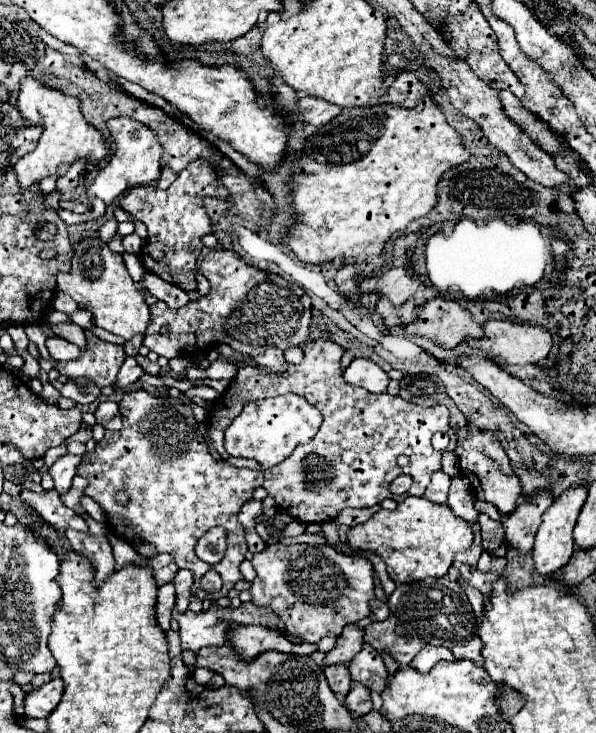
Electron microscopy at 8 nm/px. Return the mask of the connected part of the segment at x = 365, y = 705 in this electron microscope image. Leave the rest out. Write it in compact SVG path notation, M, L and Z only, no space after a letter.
M354 684L352 690L348 692L348 696L344 698L344 704L346 704L348 710L352 710L358 716L368 714L372 710L372 702L370 702L368 688L364 688L362 684Z

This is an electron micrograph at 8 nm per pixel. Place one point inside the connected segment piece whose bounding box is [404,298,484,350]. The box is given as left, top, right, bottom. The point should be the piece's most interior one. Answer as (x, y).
(444, 322)

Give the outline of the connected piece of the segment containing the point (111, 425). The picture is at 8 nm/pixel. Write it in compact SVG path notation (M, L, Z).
M100 402L94 416L96 416L96 422L100 426L104 426L106 430L120 430L122 428L122 416L118 412L116 402Z

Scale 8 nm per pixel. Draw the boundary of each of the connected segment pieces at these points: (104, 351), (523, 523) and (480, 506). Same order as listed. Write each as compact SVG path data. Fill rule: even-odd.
M86 332L88 348L80 352L78 360L72 362L60 362L56 368L60 374L76 380L76 378L88 378L96 386L104 388L114 384L114 378L118 374L118 368L122 366L126 354L124 348L118 344L108 344L90 332Z
M540 492L534 498L522 502L510 516L502 518L502 526L506 532L506 544L518 554L528 554L532 550L532 542L536 530L542 522L542 514L552 504L548 492Z
M476 500L474 508L476 508L476 512L478 512L478 514L488 514L492 520L500 520L500 518L502 518L502 516L500 516L500 512L498 512L498 510L496 510L492 504L488 504L488 502Z

